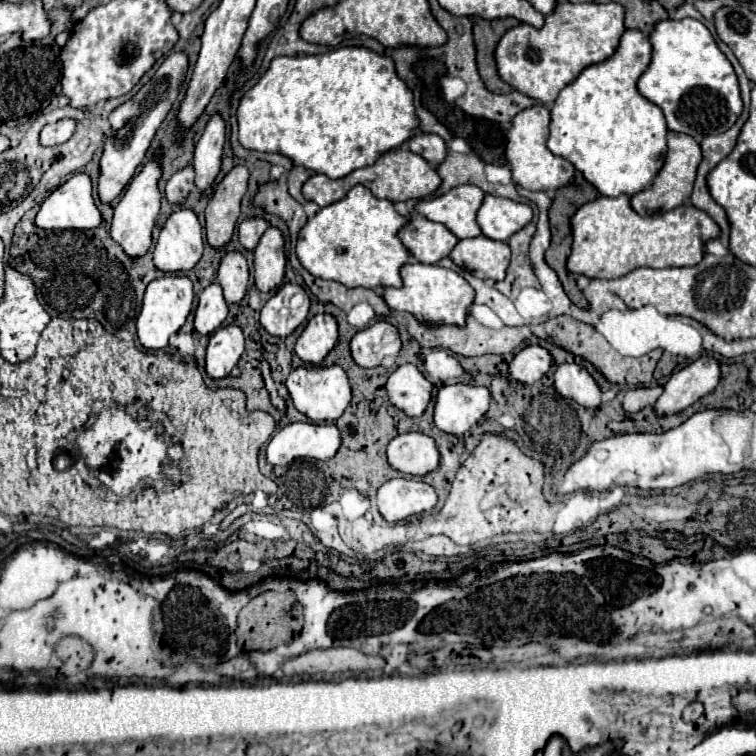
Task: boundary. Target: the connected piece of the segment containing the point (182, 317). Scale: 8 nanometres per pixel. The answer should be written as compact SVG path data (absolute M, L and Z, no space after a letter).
M166 275L160 279L154 279L144 293L142 311L138 315L136 327L138 327L138 339L142 347L146 349L164 349L170 341L170 337L186 323L186 317L192 311L194 293L192 293L192 281L184 275Z

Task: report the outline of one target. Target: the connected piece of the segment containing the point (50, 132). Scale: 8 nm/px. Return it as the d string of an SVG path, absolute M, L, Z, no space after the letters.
M60 119L56 123L50 123L40 131L40 143L46 147L60 145L72 137L74 127L76 127L76 121L72 119Z

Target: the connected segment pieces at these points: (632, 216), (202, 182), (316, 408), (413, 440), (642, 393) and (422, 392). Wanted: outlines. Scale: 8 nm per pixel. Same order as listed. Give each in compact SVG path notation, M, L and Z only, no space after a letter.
M596 197L584 203L572 217L572 253L568 271L590 279L616 279L636 267L688 267L702 261L704 245L720 235L720 227L706 211L694 205L680 205L662 215L640 217L630 207L630 197Z
M214 115L200 141L196 143L196 151L194 151L194 171L196 171L196 189L204 195L210 197L212 195L212 187L216 181L216 175L220 173L220 161L222 161L222 149L224 149L224 121L220 115Z
M340 365L298 367L288 375L286 387L290 391L294 407L314 423L332 423L332 421L336 421L338 417L342 417L342 413L346 411L346 407L350 405L350 399L352 399L352 389L350 389L348 375Z
M400 433L388 443L388 463L402 473L426 475L438 467L440 451L430 435Z
M656 385L656 387L632 387L626 391L626 395L622 397L622 405L626 411L634 413L634 411L640 411L648 405L654 405L656 399L660 397L662 393L662 385Z
M400 365L386 381L390 401L408 417L418 417L428 407L432 397L432 383L422 375L416 365Z

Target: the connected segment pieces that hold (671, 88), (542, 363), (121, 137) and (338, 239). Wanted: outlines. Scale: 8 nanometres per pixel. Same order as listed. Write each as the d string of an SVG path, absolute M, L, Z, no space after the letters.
M664 19L656 23L652 33L648 35L648 41L652 43L652 59L646 71L638 79L638 91L648 101L652 101L654 105L662 109L668 129L692 135L694 139L702 139L704 135L718 135L718 133L728 131L736 123L738 115L742 113L738 79L736 79L736 73L730 61L718 49L706 25L696 19Z
M528 345L510 361L510 377L518 383L534 383L552 367L552 355L542 345Z
M170 53L166 57L166 61L154 73L154 77L132 99L128 99L126 103L122 103L120 107L116 107L112 111L112 115L110 115L112 133L106 139L104 151L100 157L98 197L102 203L114 201L122 193L122 189L128 185L128 181L134 177L136 167L146 157L146 151L152 143L156 129L160 127L160 123L164 121L164 117L172 109L172 105L180 93L180 85L186 77L186 69L188 69L186 55L184 53Z
M354 185L348 195L322 207L300 229L296 255L300 263L320 279L340 281L346 287L400 287L400 267L410 253L398 239L398 229L406 219L396 213L392 201L378 199L364 185Z

